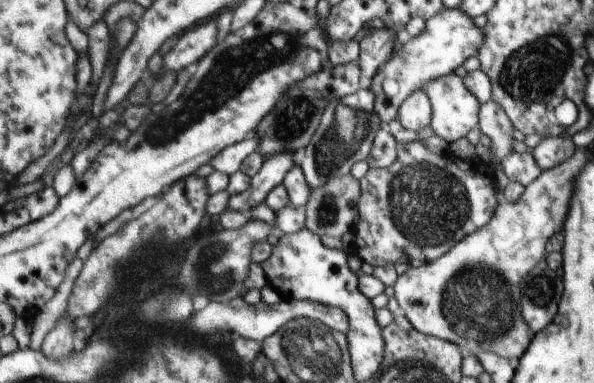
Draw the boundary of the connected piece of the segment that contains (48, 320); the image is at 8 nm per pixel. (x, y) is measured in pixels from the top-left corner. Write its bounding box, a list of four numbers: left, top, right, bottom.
[27,258,82,351]

